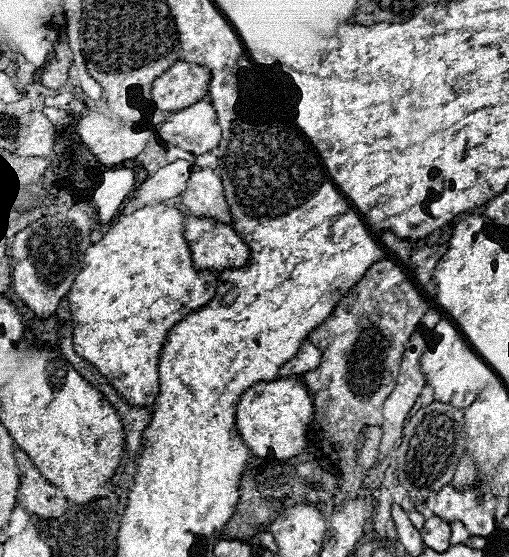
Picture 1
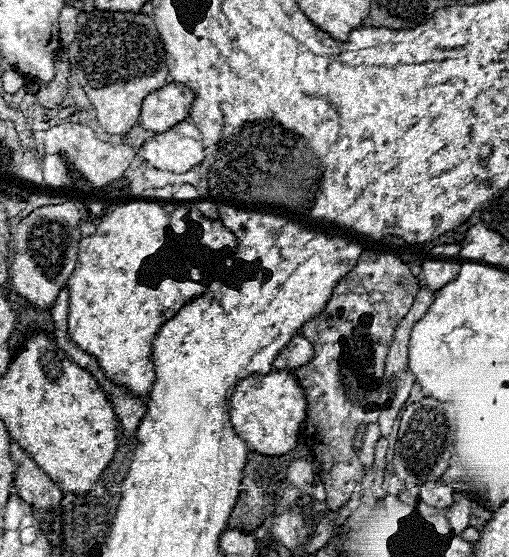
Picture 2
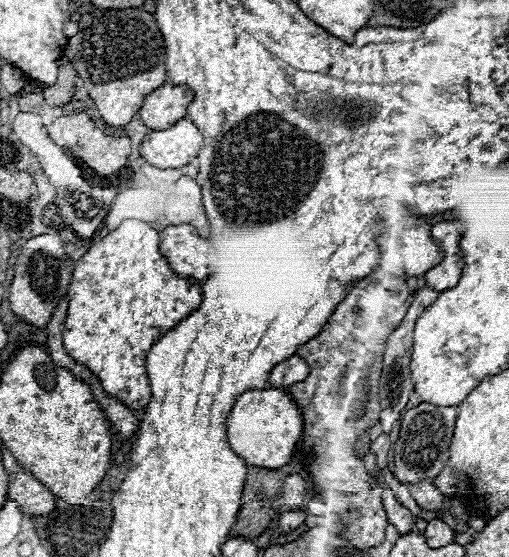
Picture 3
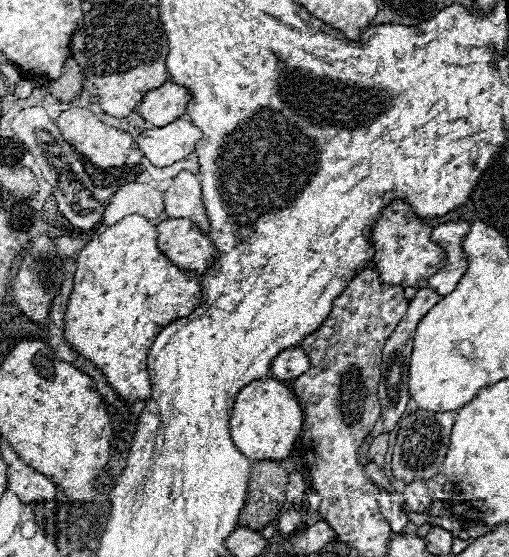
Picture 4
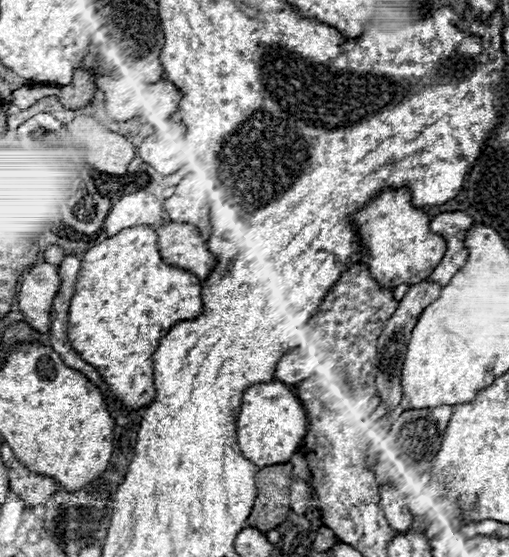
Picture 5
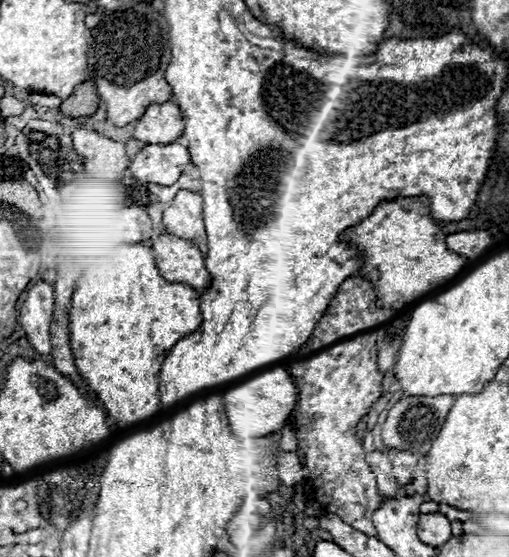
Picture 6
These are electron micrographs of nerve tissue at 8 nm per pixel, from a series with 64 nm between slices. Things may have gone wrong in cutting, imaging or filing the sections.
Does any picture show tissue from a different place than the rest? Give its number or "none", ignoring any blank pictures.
none

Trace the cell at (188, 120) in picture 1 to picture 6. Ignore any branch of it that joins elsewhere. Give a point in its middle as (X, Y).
(161, 164)

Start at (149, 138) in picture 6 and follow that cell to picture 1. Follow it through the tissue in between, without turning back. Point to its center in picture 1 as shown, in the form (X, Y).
(185, 84)

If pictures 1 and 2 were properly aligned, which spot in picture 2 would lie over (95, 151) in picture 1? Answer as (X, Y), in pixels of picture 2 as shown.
(82, 174)

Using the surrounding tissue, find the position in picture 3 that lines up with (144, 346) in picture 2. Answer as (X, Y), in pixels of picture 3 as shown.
(140, 362)

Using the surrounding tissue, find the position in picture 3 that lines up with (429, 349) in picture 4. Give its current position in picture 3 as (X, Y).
(431, 343)

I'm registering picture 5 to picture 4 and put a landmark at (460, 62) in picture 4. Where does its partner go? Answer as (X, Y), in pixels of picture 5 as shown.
(456, 56)

